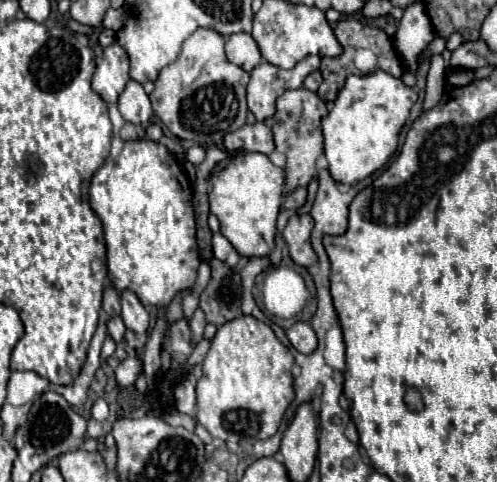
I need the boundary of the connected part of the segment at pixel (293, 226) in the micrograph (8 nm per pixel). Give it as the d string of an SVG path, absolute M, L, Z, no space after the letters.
M293 214L283 230L291 258L295 260L295 264L305 268L317 264L317 254L313 252L309 242L311 228L313 228L313 218L309 214Z

